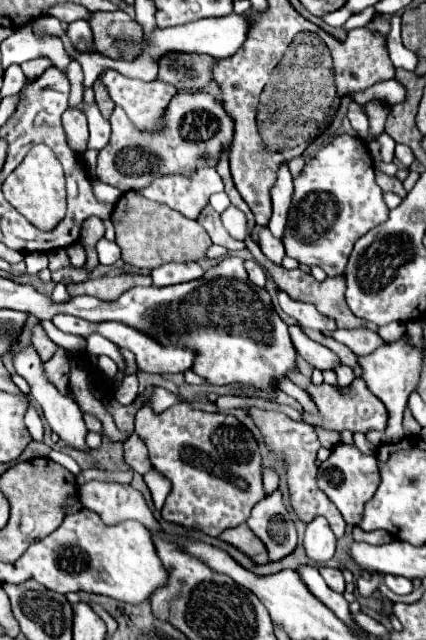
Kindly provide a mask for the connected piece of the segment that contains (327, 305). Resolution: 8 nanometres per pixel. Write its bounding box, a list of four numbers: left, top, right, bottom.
[245,237,367,329]

